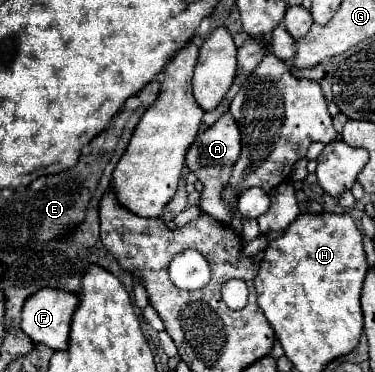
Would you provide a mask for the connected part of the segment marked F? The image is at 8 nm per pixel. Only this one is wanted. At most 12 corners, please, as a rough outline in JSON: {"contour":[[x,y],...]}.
{"contour":[[43,288],[23,306],[35,344],[67,350],[77,294]]}

